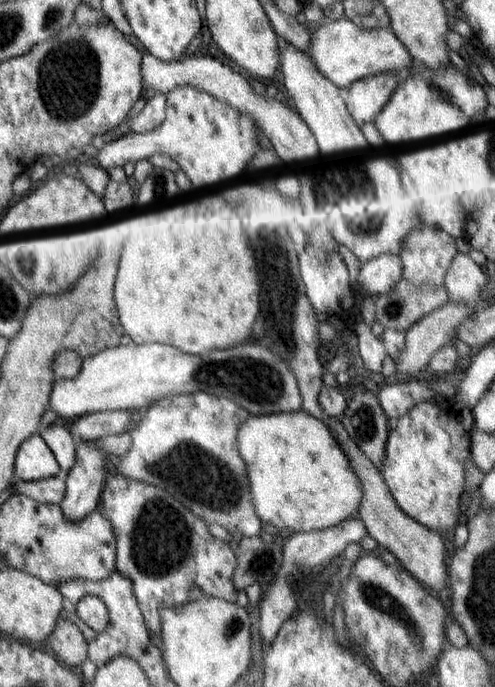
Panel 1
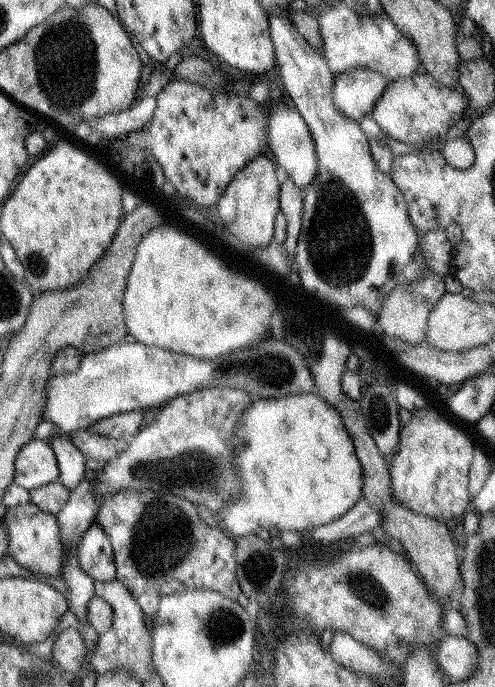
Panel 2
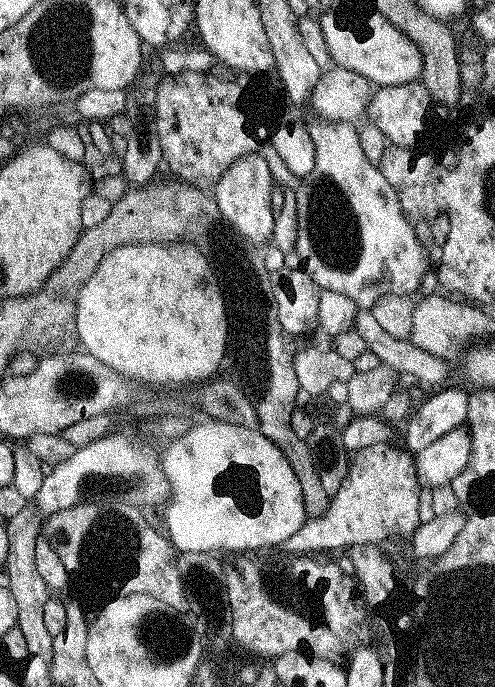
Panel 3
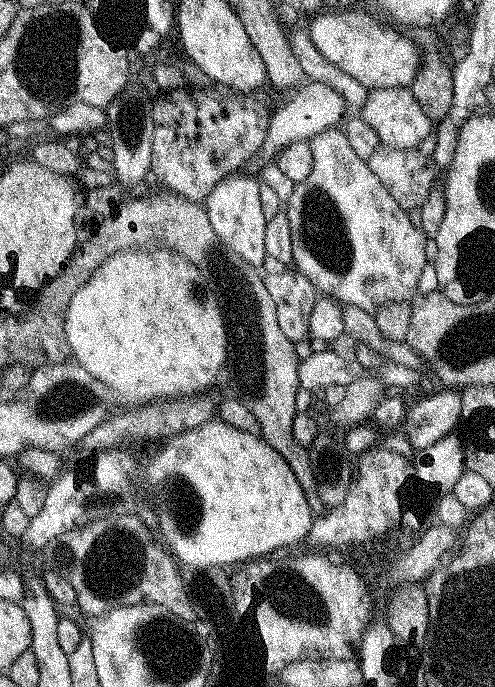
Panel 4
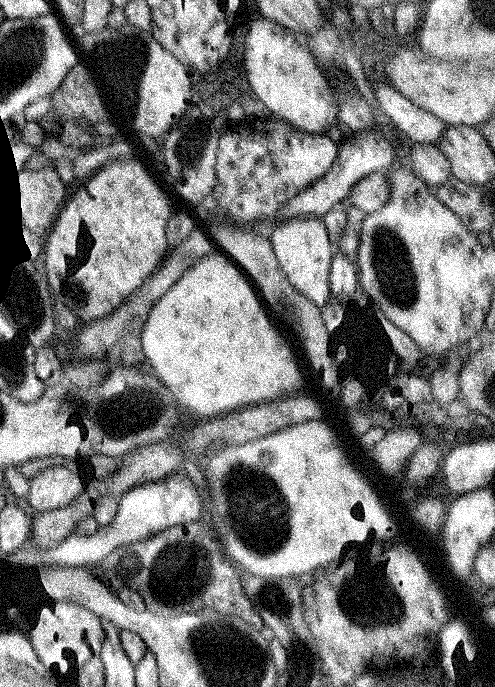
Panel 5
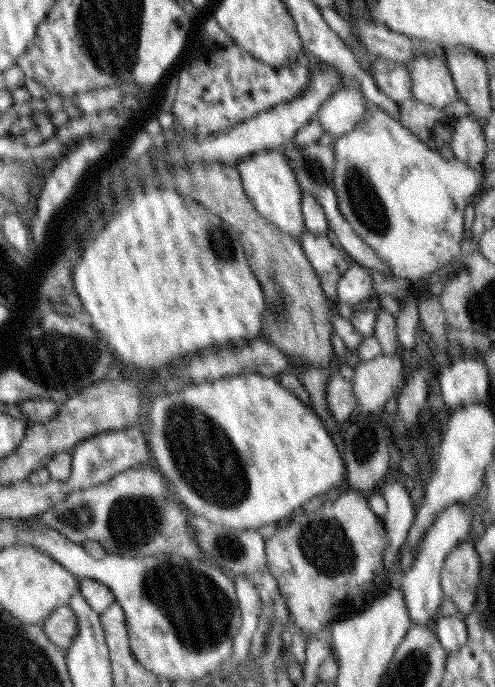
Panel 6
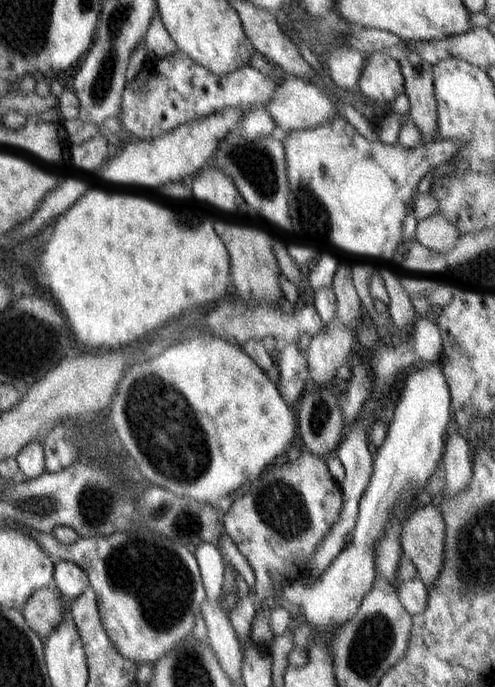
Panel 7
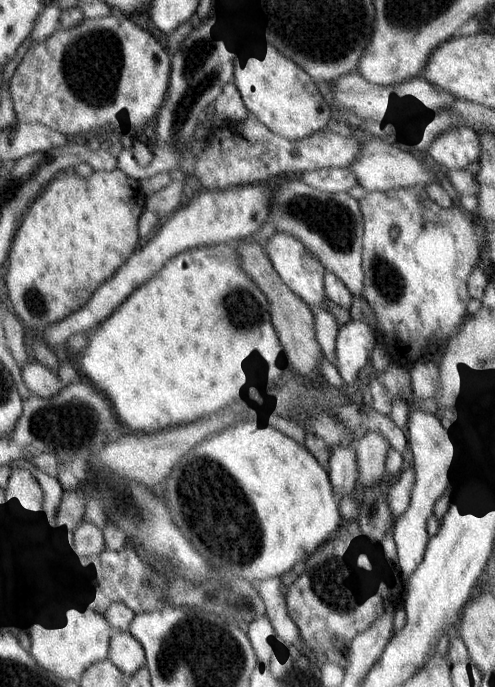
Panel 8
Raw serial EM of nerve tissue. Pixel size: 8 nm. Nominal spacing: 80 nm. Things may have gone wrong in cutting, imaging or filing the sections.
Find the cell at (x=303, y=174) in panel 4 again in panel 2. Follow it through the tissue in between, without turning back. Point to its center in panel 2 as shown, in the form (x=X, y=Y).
(x=293, y=149)

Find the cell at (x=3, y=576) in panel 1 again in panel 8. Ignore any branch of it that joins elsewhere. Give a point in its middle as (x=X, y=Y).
(x=65, y=638)

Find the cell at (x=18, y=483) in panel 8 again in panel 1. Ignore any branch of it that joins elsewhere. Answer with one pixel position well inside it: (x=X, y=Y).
(x=35, y=462)

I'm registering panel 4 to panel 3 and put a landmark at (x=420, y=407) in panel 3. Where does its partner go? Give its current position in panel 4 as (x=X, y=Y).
(x=420, y=406)

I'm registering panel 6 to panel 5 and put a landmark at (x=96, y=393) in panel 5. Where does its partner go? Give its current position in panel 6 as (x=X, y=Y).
(x=36, y=339)

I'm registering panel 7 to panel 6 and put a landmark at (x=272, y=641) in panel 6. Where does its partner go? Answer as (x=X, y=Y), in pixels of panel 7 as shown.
(x=235, y=612)

